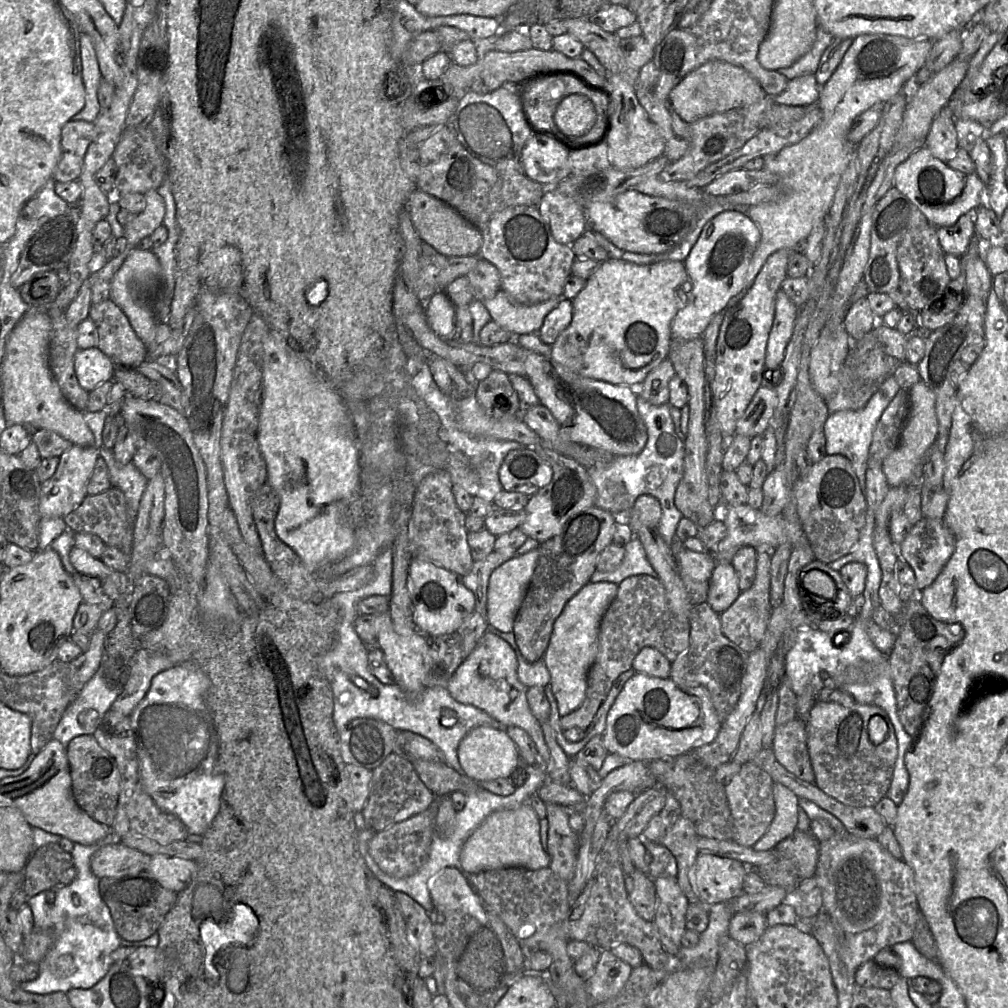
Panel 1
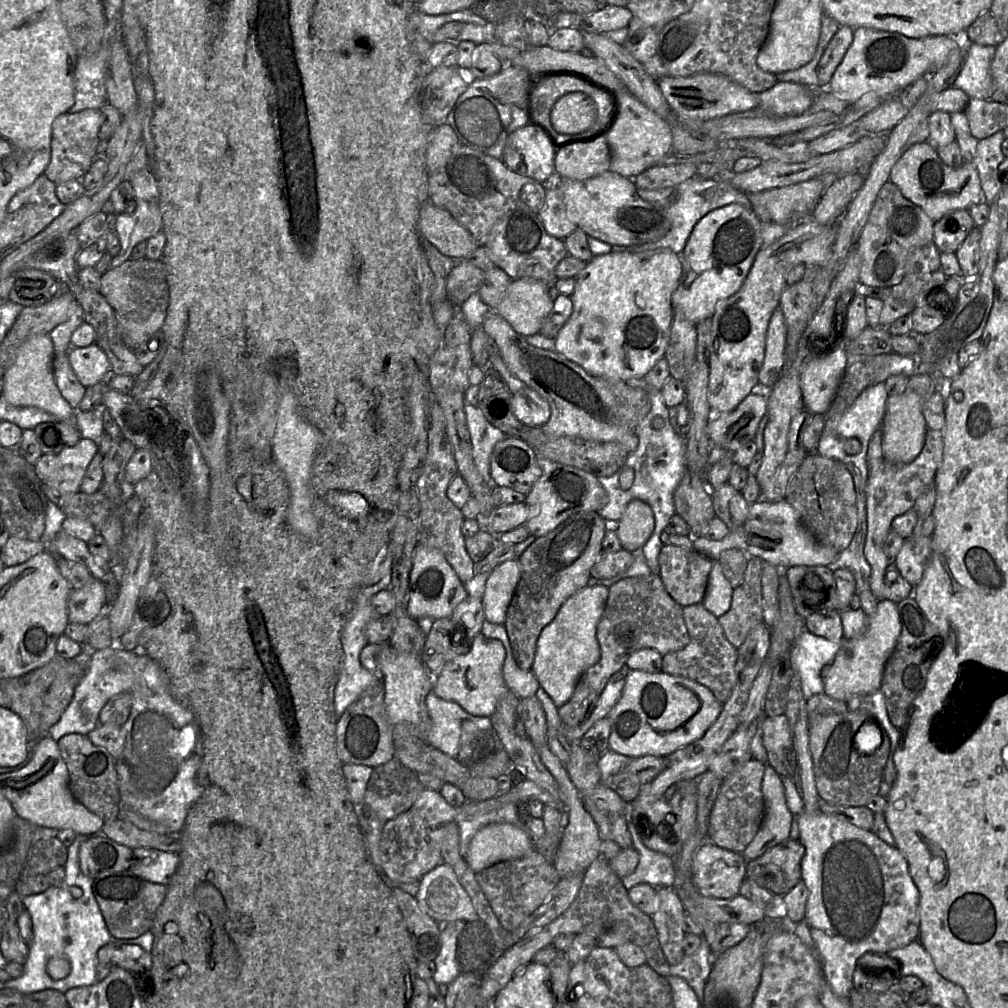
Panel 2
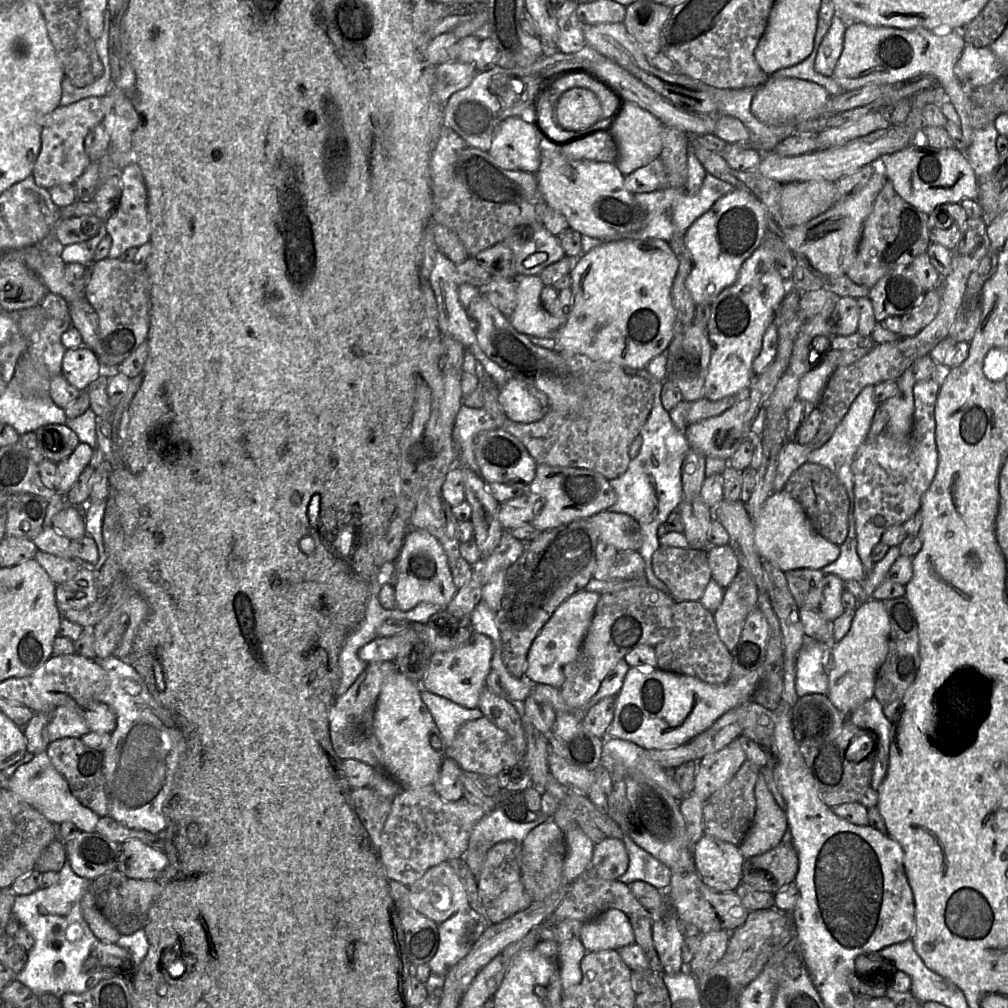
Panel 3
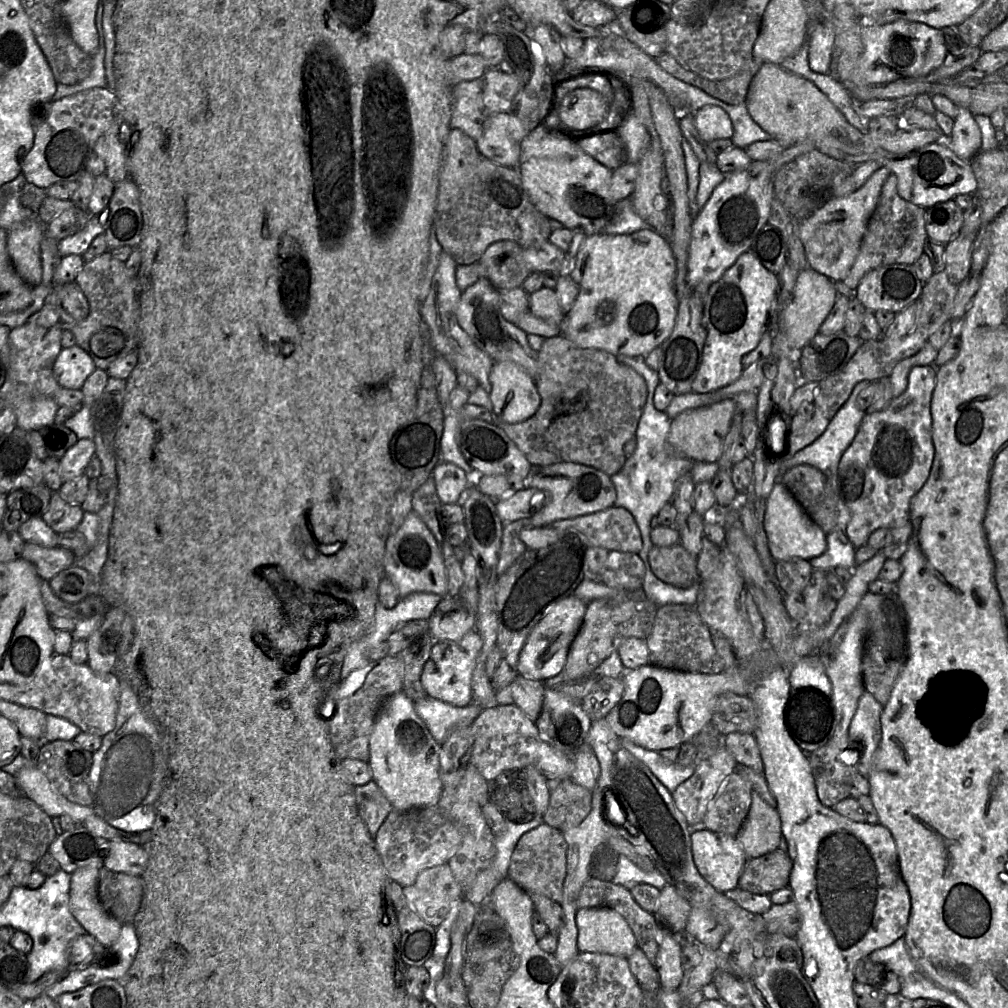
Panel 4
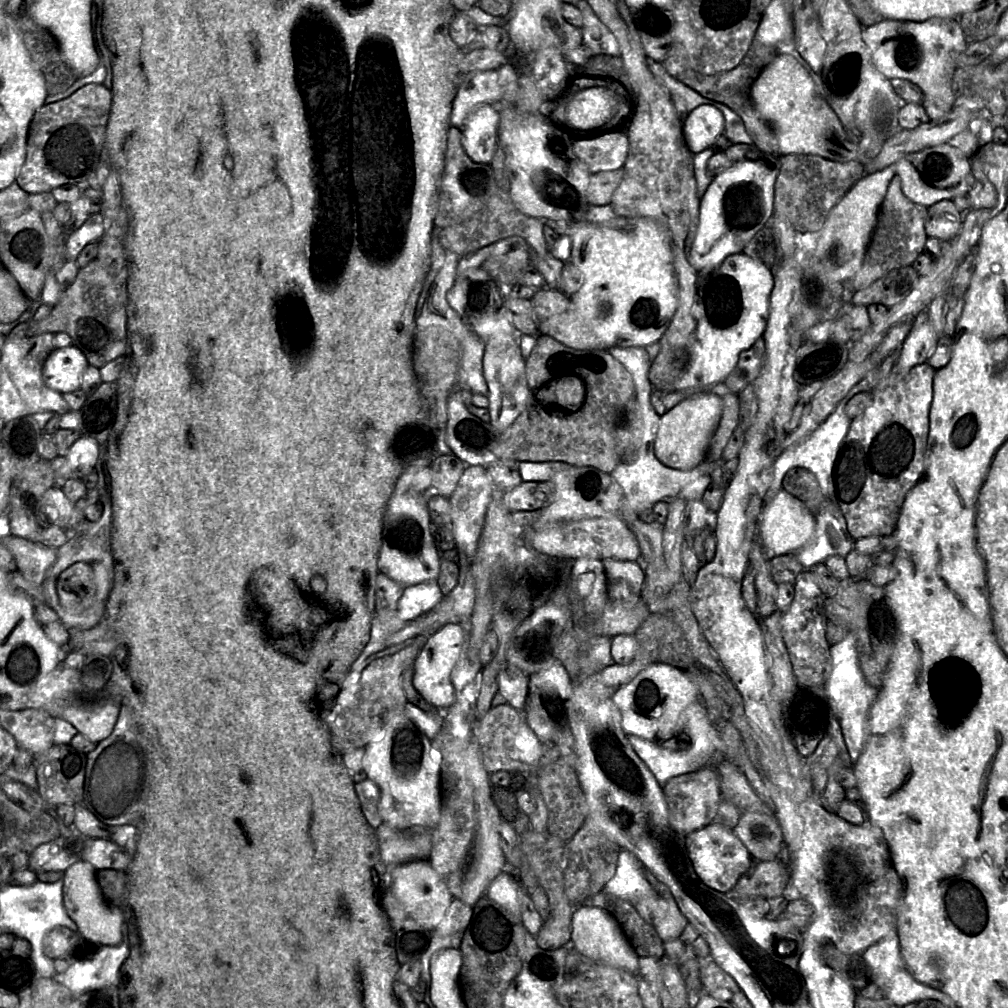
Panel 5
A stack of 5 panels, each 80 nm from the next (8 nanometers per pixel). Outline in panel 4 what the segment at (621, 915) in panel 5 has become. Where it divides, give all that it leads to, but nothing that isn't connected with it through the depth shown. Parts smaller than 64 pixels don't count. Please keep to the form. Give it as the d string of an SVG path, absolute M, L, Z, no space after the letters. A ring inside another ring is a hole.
M589 876L579 893L577 906L579 909L612 908L620 913L631 927L637 941L637 946L645 953L650 962L656 966L661 926L655 913L644 910L635 901L629 889L622 885L615 884L612 881L603 881L594 876Z

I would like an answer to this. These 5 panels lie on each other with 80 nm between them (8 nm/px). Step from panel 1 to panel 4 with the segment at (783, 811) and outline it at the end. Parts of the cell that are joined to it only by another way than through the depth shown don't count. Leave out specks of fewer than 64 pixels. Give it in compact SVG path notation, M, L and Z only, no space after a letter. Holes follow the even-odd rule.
M753 792L749 813L736 839L748 858L760 857L779 848L782 837L777 809Z

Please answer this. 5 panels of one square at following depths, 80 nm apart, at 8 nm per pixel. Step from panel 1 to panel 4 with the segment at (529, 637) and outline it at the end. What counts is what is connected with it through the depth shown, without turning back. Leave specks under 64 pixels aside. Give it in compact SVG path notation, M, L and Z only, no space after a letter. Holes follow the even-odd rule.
M568 535L544 548L527 549L497 580L497 647L501 661L491 680L496 691L509 686L518 676L519 656L533 628L558 602L571 597L585 579L586 550L577 536Z

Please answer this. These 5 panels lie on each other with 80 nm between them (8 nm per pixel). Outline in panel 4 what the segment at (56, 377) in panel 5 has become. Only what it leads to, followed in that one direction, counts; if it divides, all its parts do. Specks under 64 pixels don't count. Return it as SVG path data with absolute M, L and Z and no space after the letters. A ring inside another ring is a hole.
M75 344L59 352L53 364L53 375L60 387L80 390L95 369L89 354Z

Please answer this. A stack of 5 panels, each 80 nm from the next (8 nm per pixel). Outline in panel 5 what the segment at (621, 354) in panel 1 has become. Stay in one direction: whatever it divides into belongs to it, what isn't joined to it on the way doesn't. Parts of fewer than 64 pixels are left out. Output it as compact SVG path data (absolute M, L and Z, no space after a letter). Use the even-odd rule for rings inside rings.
M615 217L603 223L580 222L570 225L570 237L570 261L583 274L583 284L571 299L583 322L608 348L646 347L659 341L678 306L668 231L647 217Z

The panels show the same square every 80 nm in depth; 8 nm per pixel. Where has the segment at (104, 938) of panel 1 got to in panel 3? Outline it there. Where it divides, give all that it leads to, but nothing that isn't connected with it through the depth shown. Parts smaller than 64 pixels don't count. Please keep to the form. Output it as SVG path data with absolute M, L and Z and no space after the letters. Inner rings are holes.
M68 860L58 873L59 881L55 885L39 888L31 894L15 896L12 917L34 939L34 945L28 951L27 962L15 980L37 995L49 993L60 998L65 993L82 993L88 990L85 985L87 979L84 978L88 972L84 971L84 963L98 939L84 920L80 905L92 880L76 875Z

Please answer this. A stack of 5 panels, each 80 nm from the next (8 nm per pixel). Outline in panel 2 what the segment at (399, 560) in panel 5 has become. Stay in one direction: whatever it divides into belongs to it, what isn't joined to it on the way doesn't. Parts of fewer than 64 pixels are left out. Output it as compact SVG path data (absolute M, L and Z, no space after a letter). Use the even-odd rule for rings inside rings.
M418 544L413 557L409 577L409 601L407 611L414 619L430 617L433 620L451 617L454 609L469 595L447 559L437 549Z

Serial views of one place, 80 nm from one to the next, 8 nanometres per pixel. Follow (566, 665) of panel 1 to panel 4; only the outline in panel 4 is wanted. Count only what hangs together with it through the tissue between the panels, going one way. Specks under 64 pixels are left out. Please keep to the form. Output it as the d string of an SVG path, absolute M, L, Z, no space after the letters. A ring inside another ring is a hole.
M571 596L558 602L533 628L518 661L518 673L526 678L545 681L559 675L566 664L570 646L583 623L588 603Z

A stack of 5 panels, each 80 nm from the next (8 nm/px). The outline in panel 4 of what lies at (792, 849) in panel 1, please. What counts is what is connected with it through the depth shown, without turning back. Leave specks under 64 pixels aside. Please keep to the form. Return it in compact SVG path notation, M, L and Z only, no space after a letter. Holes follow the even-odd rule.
M780 848L756 858L748 858L738 887L761 895L789 886L793 862L788 852Z

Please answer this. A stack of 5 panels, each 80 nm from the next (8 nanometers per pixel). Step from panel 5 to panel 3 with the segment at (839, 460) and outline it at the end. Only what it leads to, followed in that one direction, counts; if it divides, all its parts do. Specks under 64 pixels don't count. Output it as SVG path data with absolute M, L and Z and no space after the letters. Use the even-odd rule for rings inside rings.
M930 379L914 385L914 423L908 436L895 438L884 431L875 441L866 440L855 454L851 469L857 553L866 573L875 564L871 553L880 543L883 533L890 526L902 525L919 511L922 497L936 474L938 451L934 410L940 383Z

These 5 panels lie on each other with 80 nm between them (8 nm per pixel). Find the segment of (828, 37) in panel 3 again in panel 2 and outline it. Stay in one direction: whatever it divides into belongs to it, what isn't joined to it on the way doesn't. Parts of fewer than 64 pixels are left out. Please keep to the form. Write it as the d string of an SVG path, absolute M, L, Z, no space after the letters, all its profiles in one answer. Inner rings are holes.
M840 26L817 65L819 87L827 87L853 42L854 29Z

